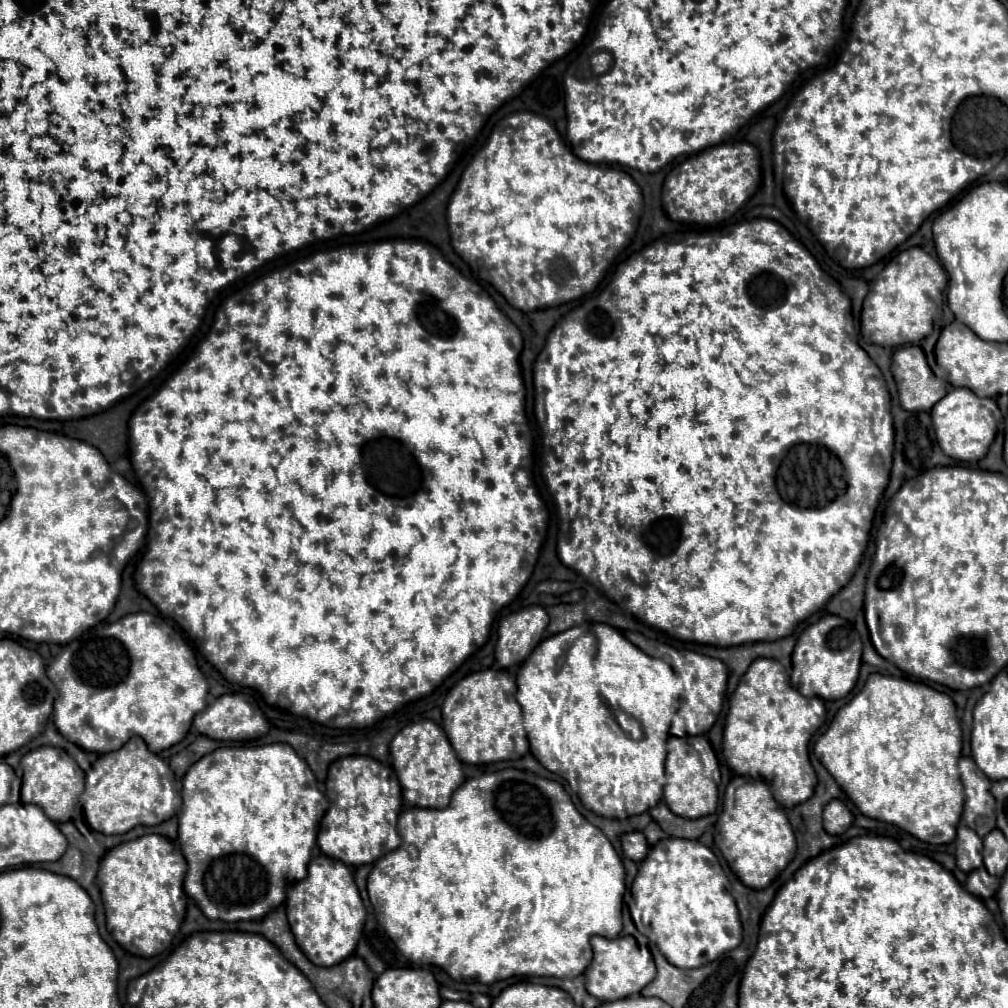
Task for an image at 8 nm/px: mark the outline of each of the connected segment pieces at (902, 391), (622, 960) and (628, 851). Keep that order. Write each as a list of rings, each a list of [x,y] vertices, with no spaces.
[[[915,344],[903,346],[893,354],[891,372],[897,382],[901,406],[909,412],[929,412],[947,394],[947,384],[931,372],[923,350]]]
[[[593,936],[593,962],[585,972],[585,986],[587,992],[603,1002],[627,998],[639,994],[653,978],[655,978],[655,962],[646,946],[638,944],[633,936],[619,936],[619,938],[603,938]]]
[[[643,832],[623,834],[623,836],[621,836],[621,844],[623,844],[623,854],[625,854],[629,860],[641,862],[641,860],[647,856],[649,844],[647,844]]]

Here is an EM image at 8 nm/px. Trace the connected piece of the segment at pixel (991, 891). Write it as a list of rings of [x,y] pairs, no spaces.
[[[985,867],[970,872],[965,883],[971,894],[983,899],[994,896],[999,888],[999,880],[991,876]]]

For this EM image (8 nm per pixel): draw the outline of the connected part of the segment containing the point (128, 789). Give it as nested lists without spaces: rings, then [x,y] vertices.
[[[139,736],[93,762],[79,802],[87,824],[103,834],[125,834],[135,826],[157,826],[181,810],[181,798],[173,790],[173,772],[167,761],[149,752]]]

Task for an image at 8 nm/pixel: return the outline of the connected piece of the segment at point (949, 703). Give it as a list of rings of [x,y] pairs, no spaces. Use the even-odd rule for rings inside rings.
[[[871,674],[863,690],[835,714],[829,730],[819,736],[815,756],[865,816],[897,824],[901,830],[929,844],[953,842],[965,794],[957,770],[957,760],[961,758],[961,726],[955,702],[947,694],[909,678]]]

